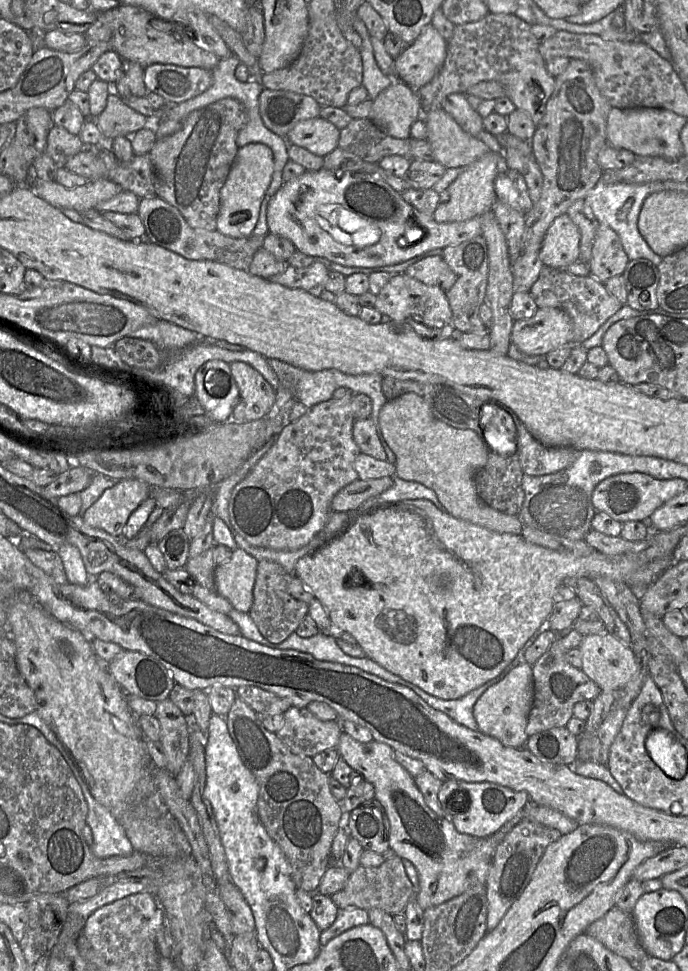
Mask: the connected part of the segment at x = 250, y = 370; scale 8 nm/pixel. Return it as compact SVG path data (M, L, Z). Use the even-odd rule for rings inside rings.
M230 363L231 375L238 387L238 403L231 421L251 422L267 418L276 401L277 392L250 364Z

